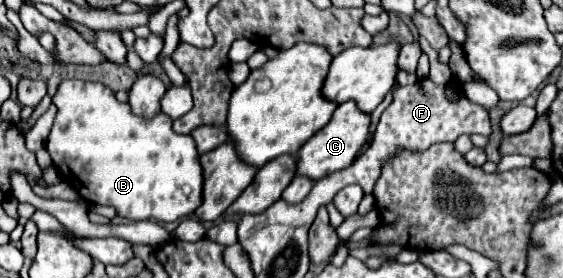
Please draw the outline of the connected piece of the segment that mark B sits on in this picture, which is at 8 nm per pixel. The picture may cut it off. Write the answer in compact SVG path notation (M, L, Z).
M78 78L62 80L52 102L58 106L58 114L50 130L46 150L62 174L60 178L76 188L84 200L92 204L114 206L116 214L128 220L154 218L158 222L174 222L192 214L200 206L202 166L194 140L192 136L176 134L168 114L158 112L152 116L152 120L144 120L144 116L136 116L130 110L128 102L116 100L108 86L100 82L84 82Z

